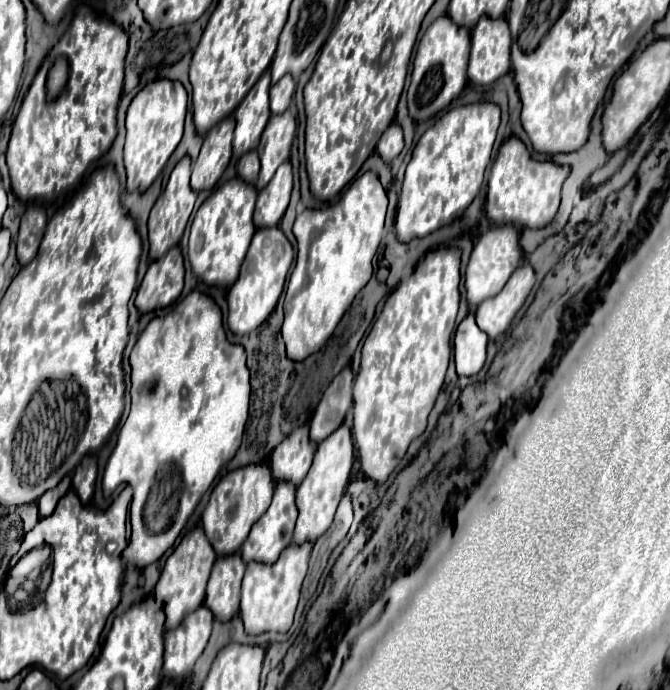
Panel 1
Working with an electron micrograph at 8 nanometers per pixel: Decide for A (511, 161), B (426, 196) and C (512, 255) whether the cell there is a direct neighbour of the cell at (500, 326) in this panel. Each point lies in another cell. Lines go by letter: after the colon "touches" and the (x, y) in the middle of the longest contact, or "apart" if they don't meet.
A: apart
B: apart
C: touches (502, 288)

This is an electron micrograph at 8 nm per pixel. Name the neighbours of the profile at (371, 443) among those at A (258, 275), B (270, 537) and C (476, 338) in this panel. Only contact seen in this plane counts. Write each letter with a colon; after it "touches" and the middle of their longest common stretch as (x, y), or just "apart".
A: apart
B: apart
C: touches (452, 339)

